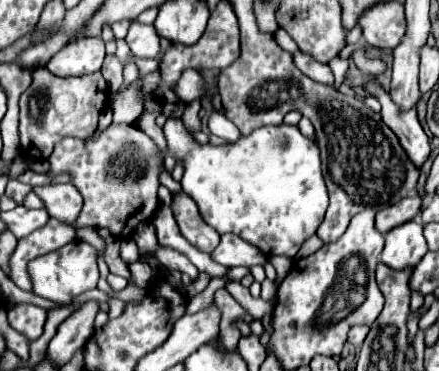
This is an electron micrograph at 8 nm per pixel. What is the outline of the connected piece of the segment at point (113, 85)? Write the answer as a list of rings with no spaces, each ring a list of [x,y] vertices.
[[[109,57],[109,67],[101,69],[105,81],[109,83],[111,91],[117,91],[123,83],[123,65],[117,61],[117,57]]]

